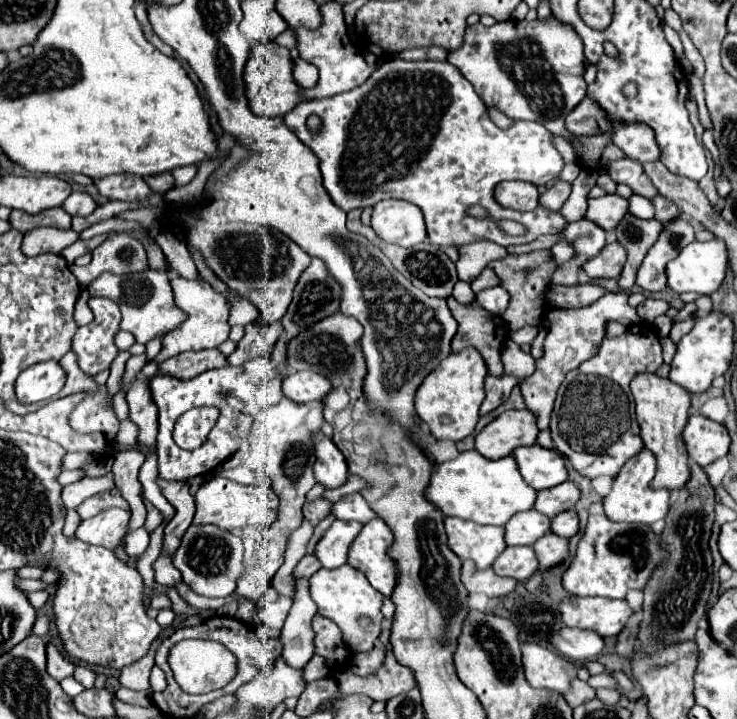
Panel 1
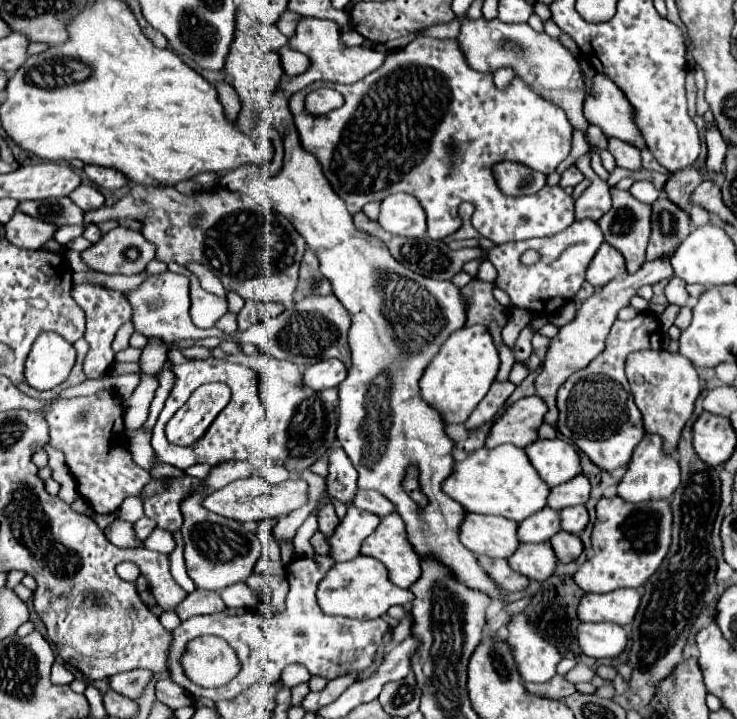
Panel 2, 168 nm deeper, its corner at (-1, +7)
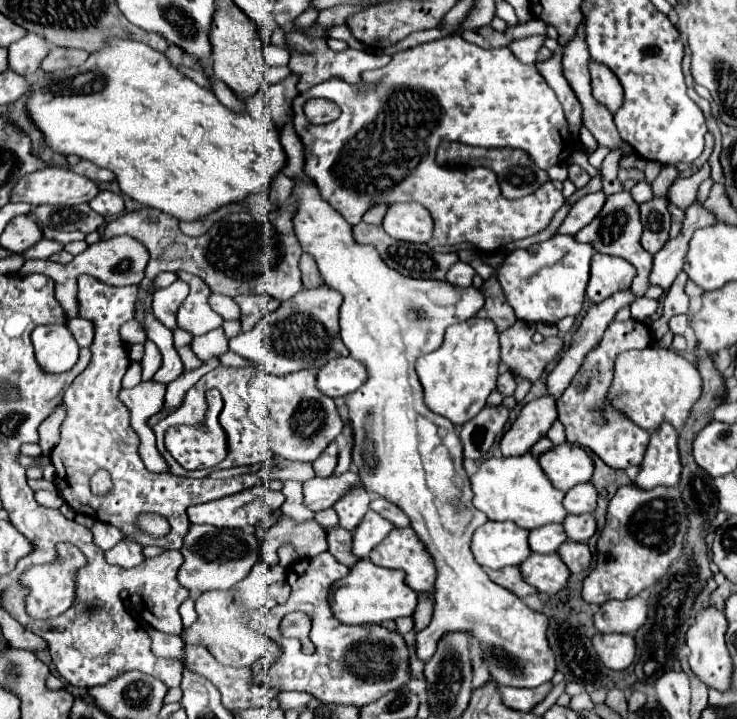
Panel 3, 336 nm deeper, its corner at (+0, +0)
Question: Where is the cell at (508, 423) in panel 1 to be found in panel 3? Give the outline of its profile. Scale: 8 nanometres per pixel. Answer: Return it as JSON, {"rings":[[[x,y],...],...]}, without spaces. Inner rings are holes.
{"rings":[[[551,395],[539,397],[523,405],[519,417],[503,435],[499,449],[507,455],[525,455],[531,447],[549,431],[551,423],[557,419],[555,399]]]}

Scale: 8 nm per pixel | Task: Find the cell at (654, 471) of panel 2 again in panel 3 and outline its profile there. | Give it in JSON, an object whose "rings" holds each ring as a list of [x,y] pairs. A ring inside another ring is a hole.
{"rings":[[[663,423],[651,433],[649,447],[645,451],[641,471],[633,481],[635,487],[649,491],[653,487],[675,487],[681,475],[681,461],[677,449],[677,429]]]}

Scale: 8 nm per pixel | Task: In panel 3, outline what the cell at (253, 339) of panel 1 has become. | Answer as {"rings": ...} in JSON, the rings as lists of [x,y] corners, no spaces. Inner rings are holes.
{"rings":[[[239,295],[235,303],[241,309],[241,331],[251,331],[259,319],[279,307],[279,301],[269,295]]]}

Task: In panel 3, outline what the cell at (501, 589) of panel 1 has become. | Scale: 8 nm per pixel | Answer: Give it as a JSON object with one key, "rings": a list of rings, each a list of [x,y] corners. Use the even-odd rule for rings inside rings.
{"rings":[[[505,567],[505,569],[501,569],[501,571],[493,571],[493,569],[485,569],[485,571],[487,571],[487,575],[489,575],[497,585],[509,589],[509,591],[515,593],[519,599],[523,599],[523,597],[527,597],[527,595],[533,595],[533,593],[537,591],[535,587],[531,587],[529,583],[523,581],[523,577],[521,577],[521,573],[519,573],[517,567]]]}

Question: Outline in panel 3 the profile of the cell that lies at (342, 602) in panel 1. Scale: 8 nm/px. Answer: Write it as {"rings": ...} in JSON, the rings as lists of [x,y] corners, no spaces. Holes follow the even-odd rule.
{"rings":[[[369,559],[357,561],[349,575],[329,587],[329,605],[333,615],[345,625],[363,625],[363,623],[383,623],[387,619],[411,617],[417,605],[417,593],[405,585],[405,573],[383,569],[373,565]]]}

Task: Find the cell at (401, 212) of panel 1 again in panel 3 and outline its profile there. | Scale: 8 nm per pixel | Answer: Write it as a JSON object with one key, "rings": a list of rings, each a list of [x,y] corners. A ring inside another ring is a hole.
{"rings":[[[395,203],[385,213],[383,229],[399,241],[427,243],[433,233],[433,219],[419,203]]]}

